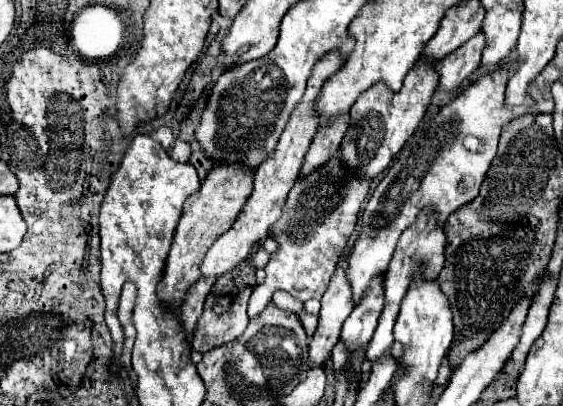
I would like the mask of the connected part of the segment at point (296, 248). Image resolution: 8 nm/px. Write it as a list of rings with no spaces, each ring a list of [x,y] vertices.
[[[338,157],[330,159],[322,169],[310,173],[288,193],[282,217],[272,225],[270,237],[278,241],[278,249],[266,265],[266,281],[258,285],[248,301],[247,313],[254,318],[268,305],[276,289],[284,289],[300,301],[320,299],[328,289],[338,257],[356,227],[360,205],[370,189],[370,181],[360,181],[344,171]]]

